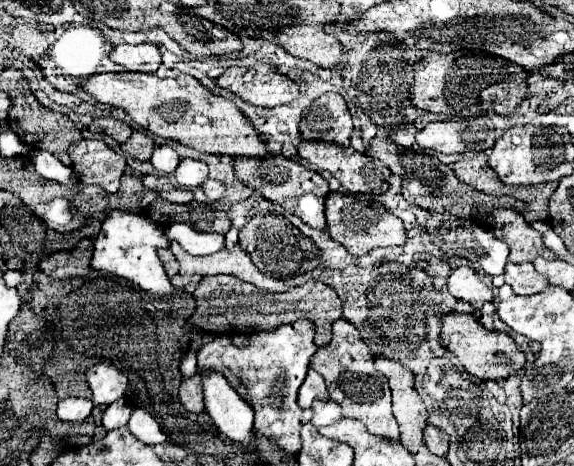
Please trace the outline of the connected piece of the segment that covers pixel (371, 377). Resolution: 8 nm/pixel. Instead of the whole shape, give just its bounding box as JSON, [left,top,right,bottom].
[310,319,398,441]

